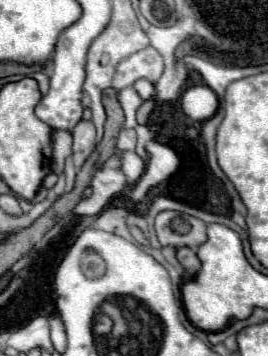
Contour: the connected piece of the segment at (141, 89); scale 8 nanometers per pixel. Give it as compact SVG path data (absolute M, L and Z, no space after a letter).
M138 80L138 82L134 84L134 88L138 90L138 94L140 94L144 100L154 98L154 84L152 84L150 80Z

